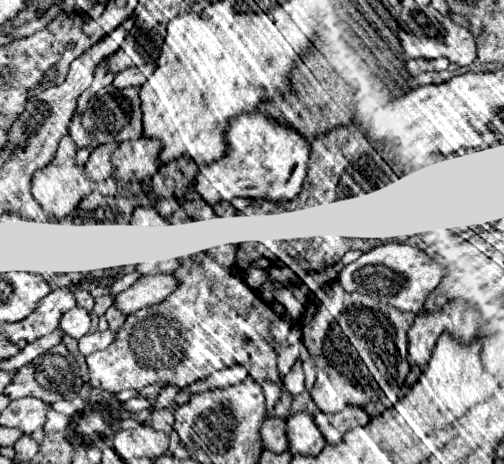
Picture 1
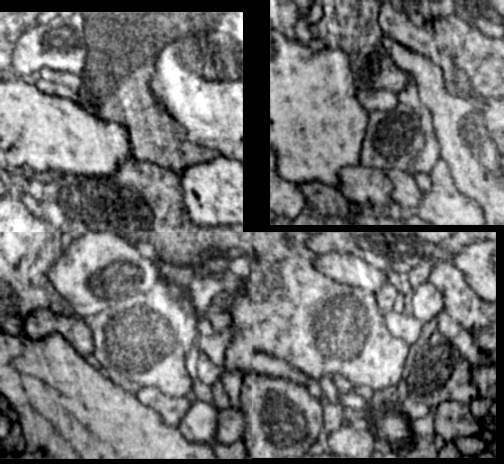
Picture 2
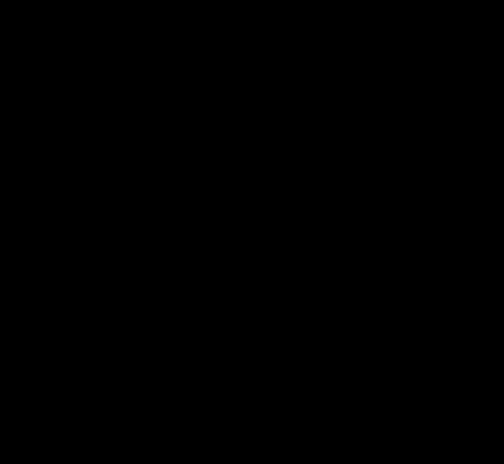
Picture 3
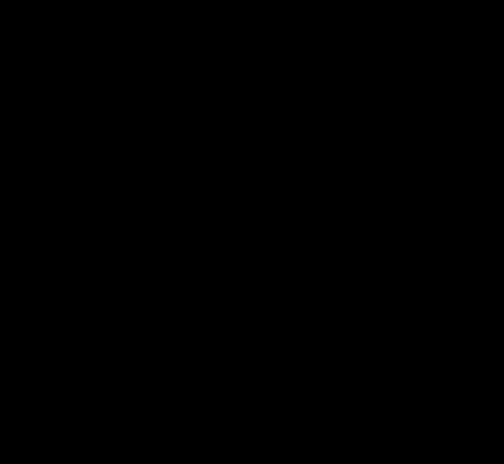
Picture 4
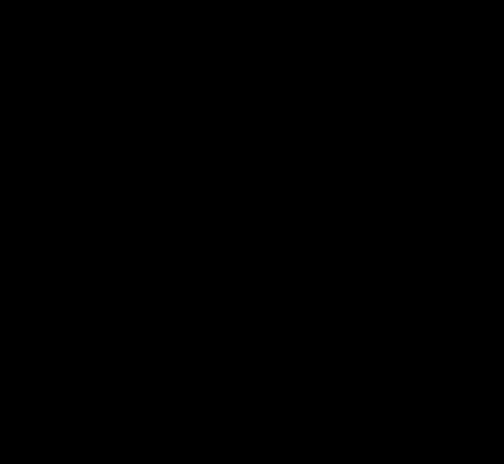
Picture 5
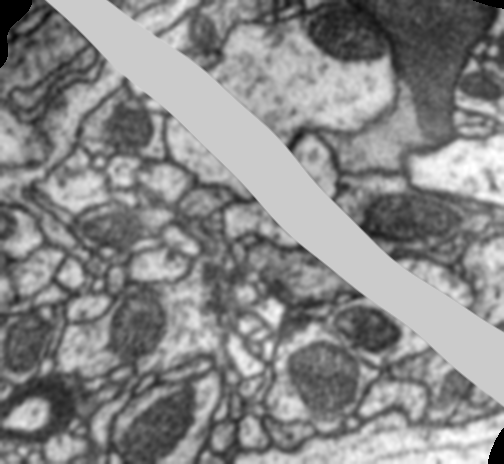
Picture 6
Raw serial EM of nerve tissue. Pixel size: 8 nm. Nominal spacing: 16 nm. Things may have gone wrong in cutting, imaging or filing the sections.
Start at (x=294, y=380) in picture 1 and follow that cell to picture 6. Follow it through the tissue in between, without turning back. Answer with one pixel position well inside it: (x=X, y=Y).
(x=248, y=388)

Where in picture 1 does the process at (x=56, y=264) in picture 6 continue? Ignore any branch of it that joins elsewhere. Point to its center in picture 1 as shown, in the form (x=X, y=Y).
(x=44, y=319)

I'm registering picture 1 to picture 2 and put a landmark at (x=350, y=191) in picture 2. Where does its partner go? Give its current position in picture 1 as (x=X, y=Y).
(x=151, y=165)

